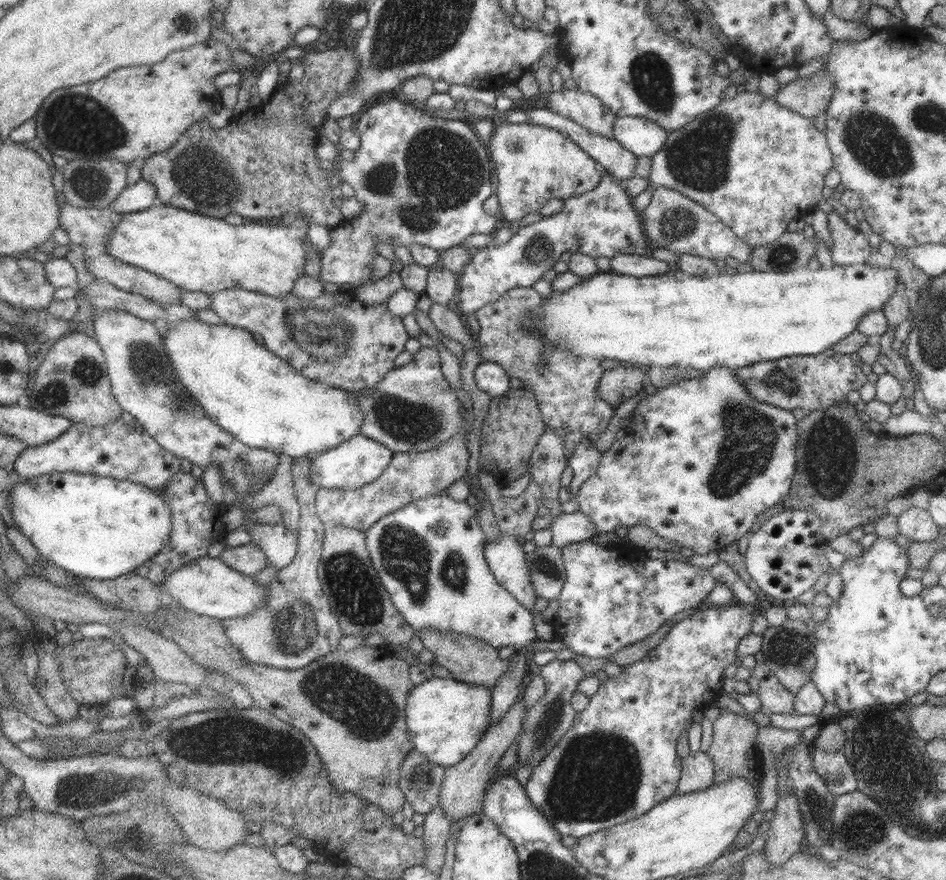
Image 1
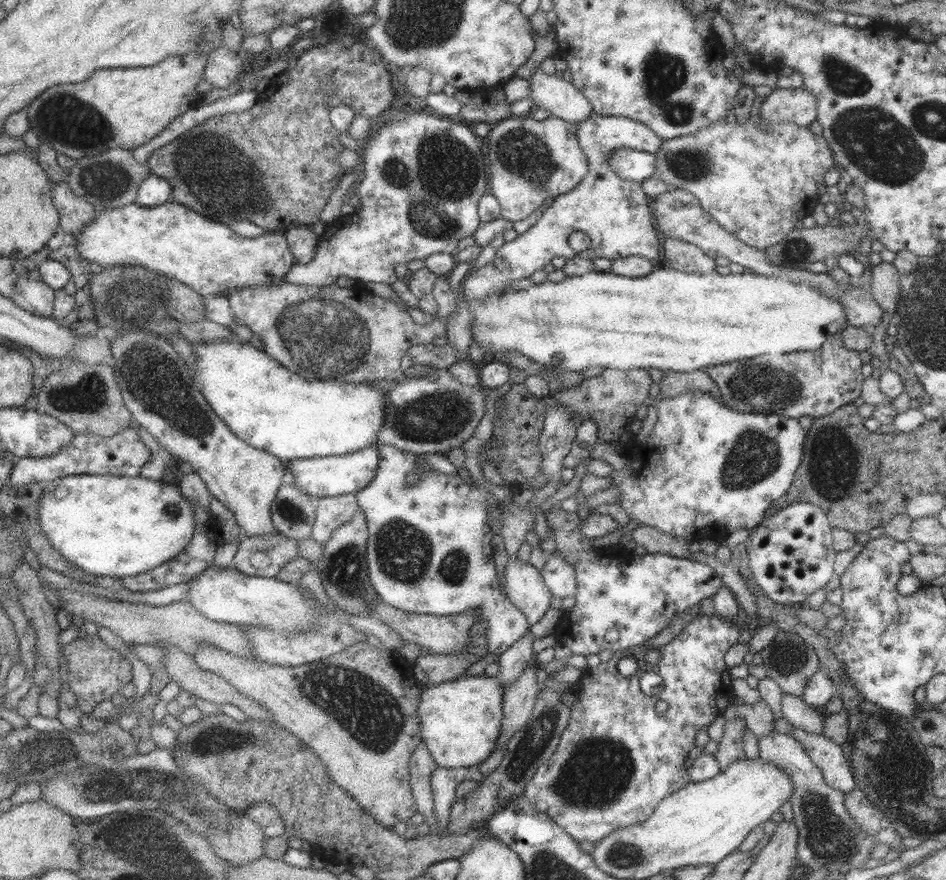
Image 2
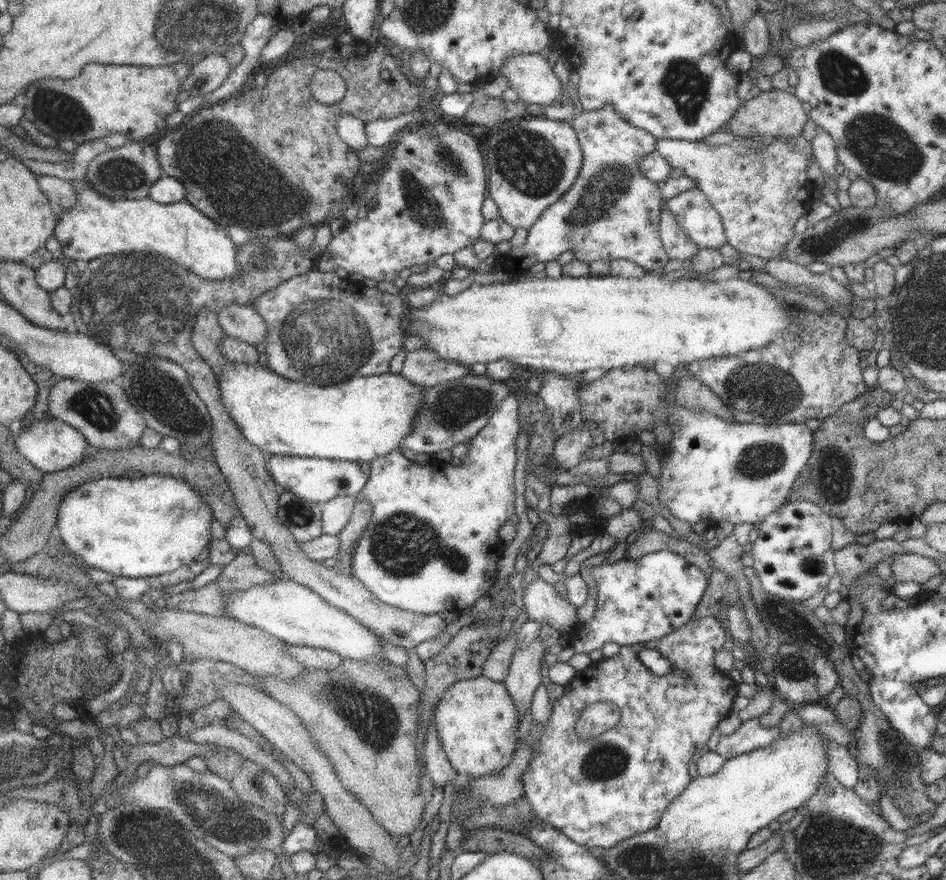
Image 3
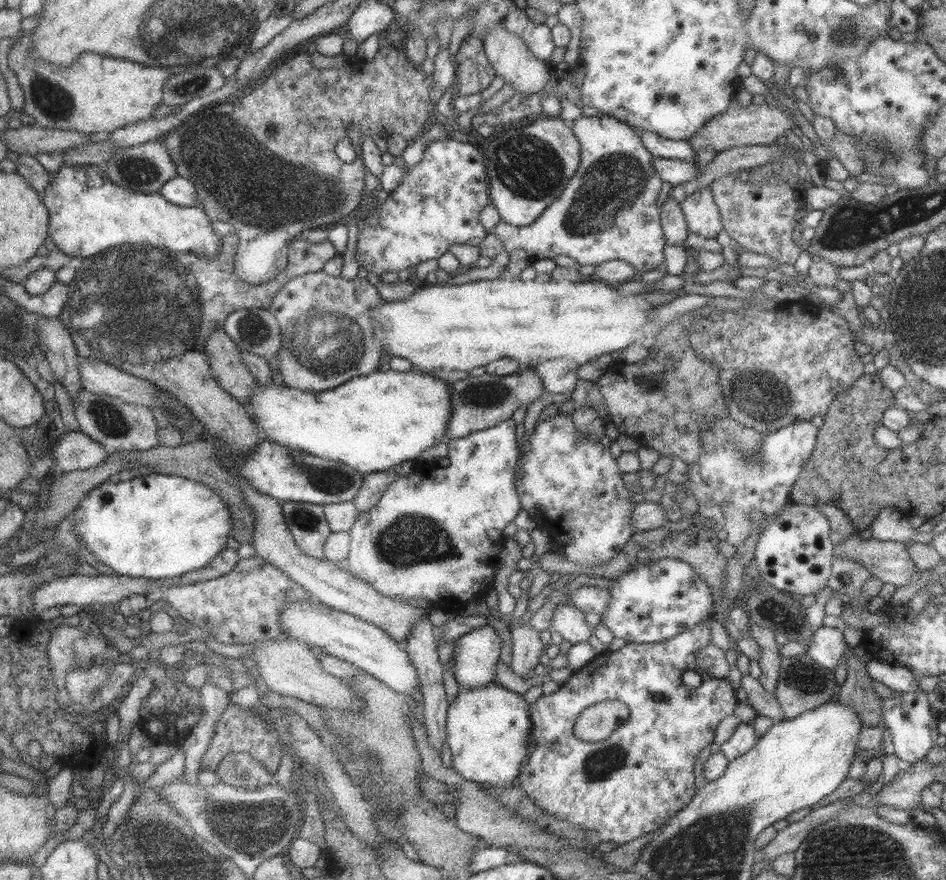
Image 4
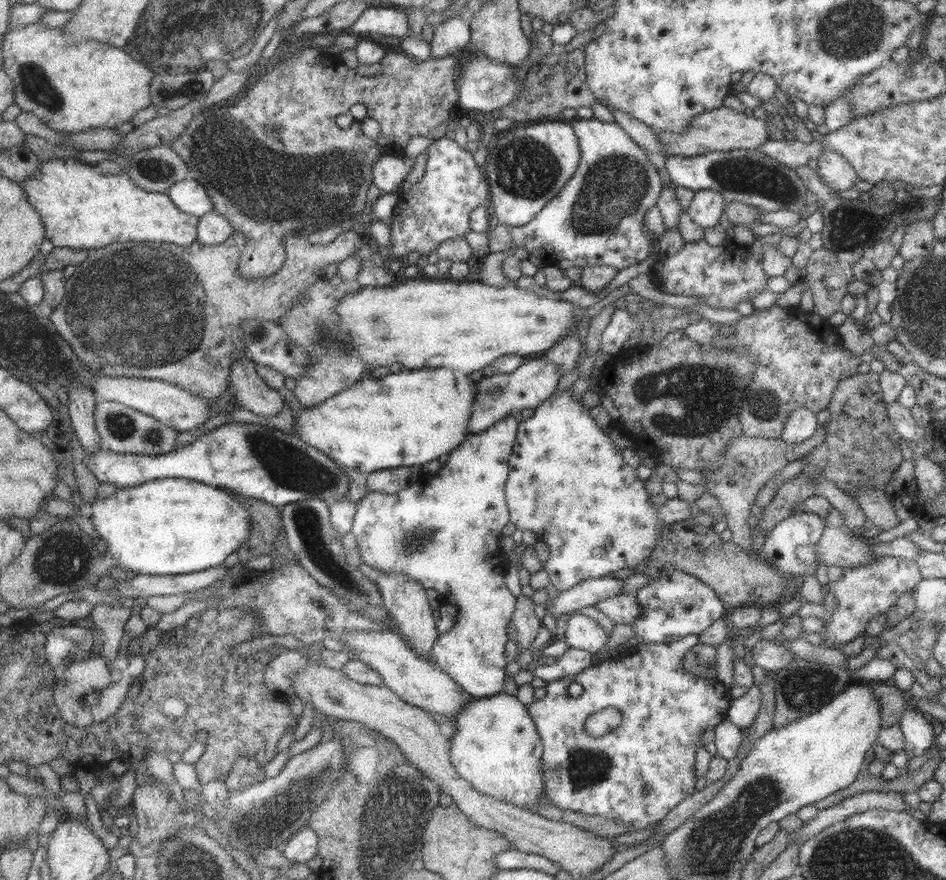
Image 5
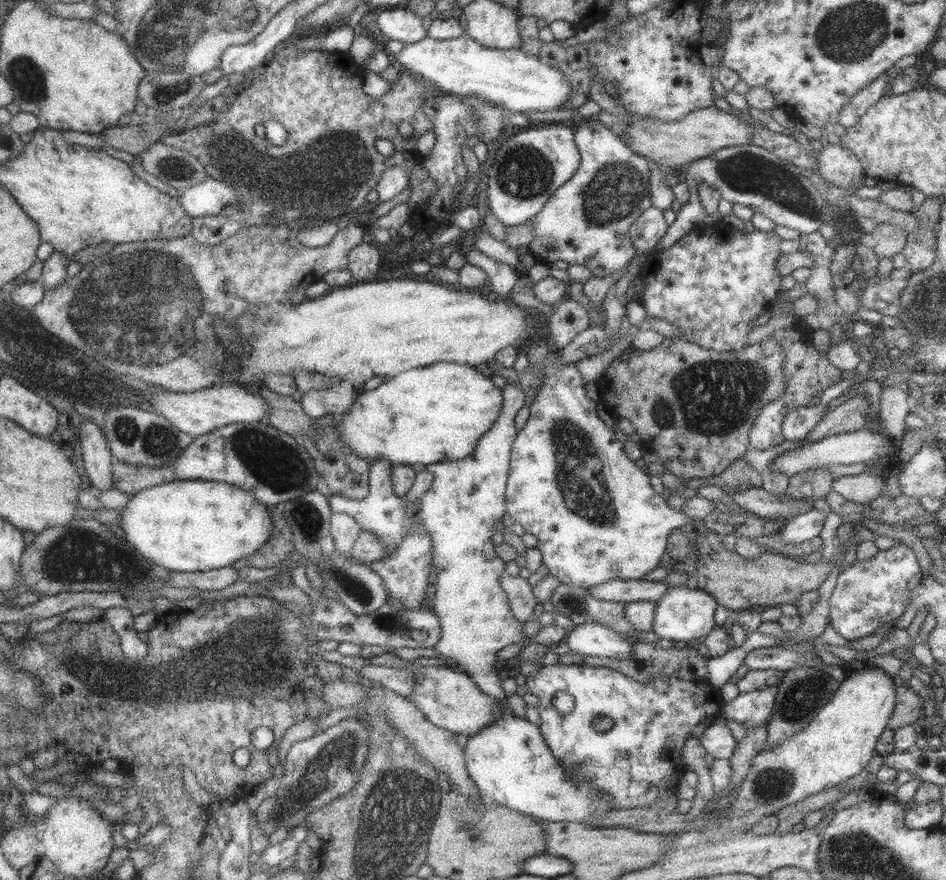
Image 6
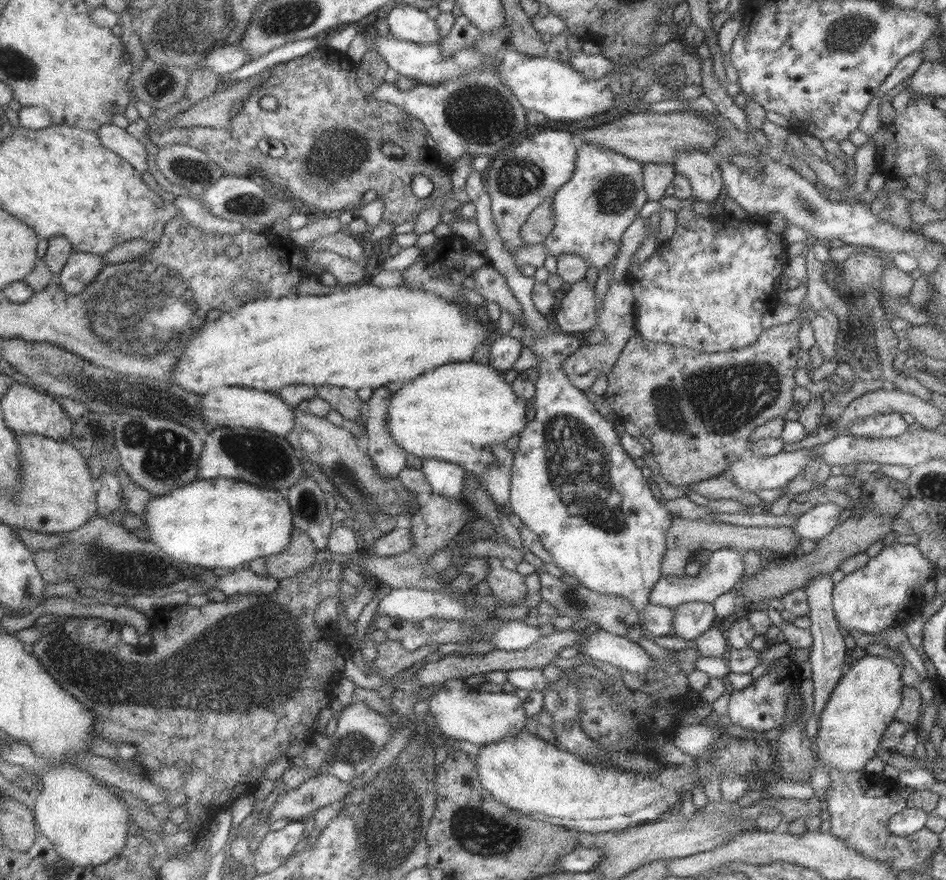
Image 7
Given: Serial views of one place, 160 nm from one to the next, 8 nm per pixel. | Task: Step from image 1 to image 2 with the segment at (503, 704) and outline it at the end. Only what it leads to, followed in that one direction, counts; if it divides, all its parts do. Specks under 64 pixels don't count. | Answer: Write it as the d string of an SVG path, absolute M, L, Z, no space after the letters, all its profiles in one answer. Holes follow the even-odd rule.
M529 629L526 631L527 634L523 638L513 642L505 652L498 656L500 669L497 678L500 680L501 686L513 682L516 676L521 674L523 668L527 666L527 663L535 659L531 649L534 636Z

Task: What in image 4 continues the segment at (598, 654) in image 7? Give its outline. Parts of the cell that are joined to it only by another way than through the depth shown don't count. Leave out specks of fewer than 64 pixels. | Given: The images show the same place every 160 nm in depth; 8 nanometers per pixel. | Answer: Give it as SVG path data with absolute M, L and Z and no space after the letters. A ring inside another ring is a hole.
M558 602L554 608L549 631L559 633L563 640L573 645L586 642L593 630L585 621L584 612L575 608L571 602Z

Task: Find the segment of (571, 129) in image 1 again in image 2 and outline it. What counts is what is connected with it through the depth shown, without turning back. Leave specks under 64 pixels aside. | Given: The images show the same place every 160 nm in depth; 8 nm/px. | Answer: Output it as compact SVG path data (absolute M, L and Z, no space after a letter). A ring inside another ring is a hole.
M614 148L607 155L607 164L621 183L637 185L655 173L655 153L631 148Z

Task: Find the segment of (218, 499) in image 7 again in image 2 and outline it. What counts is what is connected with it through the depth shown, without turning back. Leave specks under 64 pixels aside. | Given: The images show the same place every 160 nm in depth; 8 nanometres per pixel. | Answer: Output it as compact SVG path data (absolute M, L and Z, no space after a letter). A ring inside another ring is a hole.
M67 475L57 480L48 481L46 489L41 497L41 507L39 507L39 519L41 519L41 528L45 532L49 542L53 544L53 548L57 552L63 554L71 564L78 567L82 574L86 577L99 576L111 578L125 578L141 575L145 572L153 570L153 568L163 565L163 563L173 559L179 551L183 551L187 547L187 543L193 537L193 529L195 529L195 519L191 516L191 508L189 501L179 492L179 487L173 482L164 482L161 479L153 481L137 476L113 476L113 475Z

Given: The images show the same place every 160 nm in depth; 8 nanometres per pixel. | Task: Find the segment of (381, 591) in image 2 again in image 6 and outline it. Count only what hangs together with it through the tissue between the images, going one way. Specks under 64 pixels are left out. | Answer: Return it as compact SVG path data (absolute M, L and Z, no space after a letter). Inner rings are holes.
M506 383L502 388L503 404L493 426L483 433L475 445L472 454L461 460L441 461L433 464L426 464L425 470L431 473L431 484L426 494L417 501L405 501L402 497L395 495L392 489L390 472L394 464L385 459L375 459L368 466L368 493L361 500L351 500L343 496L331 495L328 500L332 513L343 513L351 516L360 532L371 532L371 536L377 538L381 548L388 552L387 557L397 550L401 540L411 532L411 528L425 528L429 540L431 540L431 570L437 572L437 588L432 599L426 600L426 595L422 597L420 608L432 609L433 614L440 619L441 635L439 641L433 647L437 652L437 658L446 658L448 665L455 670L461 670L477 685L477 688L496 698L500 703L505 702L506 695L501 690L497 671L500 663L497 662L495 654L505 646L511 644L521 644L525 641L525 636L521 632L520 623L509 610L507 599L499 578L504 573L505 562L497 557L494 552L495 546L491 542L492 535L499 530L497 522L505 514L504 502L508 466L512 444L517 434L515 428L515 413L523 406L524 392L515 383Z

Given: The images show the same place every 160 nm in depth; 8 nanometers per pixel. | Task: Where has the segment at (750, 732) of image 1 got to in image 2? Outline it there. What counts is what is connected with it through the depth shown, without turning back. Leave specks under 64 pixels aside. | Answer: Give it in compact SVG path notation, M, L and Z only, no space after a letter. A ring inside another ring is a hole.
M739 717L735 720L726 720L723 727L724 733L718 742L718 751L713 754L721 770L735 759L745 759L742 738L745 726L744 720Z

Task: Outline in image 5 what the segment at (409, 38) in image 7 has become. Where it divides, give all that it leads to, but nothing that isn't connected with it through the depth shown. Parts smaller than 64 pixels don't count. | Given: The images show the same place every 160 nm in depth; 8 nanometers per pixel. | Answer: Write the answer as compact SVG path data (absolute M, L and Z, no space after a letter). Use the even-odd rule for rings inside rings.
M374 3L359 15L359 19L353 22L349 31L355 35L377 33L387 37L405 39L409 37L406 10L396 6L384 8Z

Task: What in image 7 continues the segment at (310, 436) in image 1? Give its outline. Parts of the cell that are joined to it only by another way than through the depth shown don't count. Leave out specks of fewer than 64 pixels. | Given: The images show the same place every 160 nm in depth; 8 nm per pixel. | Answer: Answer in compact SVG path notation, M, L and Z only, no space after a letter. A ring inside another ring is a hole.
M469 360L443 364L407 382L403 388L391 395L386 419L392 441L401 447L405 454L413 454L423 462L427 459L446 460L449 464L460 466L467 473L480 476L485 468L496 464L495 457L489 450L490 446L505 443L514 434L521 434L530 414L526 402L505 382L502 372L489 364Z

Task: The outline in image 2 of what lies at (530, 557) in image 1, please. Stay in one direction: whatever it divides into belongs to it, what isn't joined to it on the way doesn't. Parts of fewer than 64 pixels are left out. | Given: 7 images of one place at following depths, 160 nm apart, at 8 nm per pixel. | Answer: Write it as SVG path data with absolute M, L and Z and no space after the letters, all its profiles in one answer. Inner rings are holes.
M548 555L539 574L551 596L563 599L576 595L577 582L573 568L561 557Z

